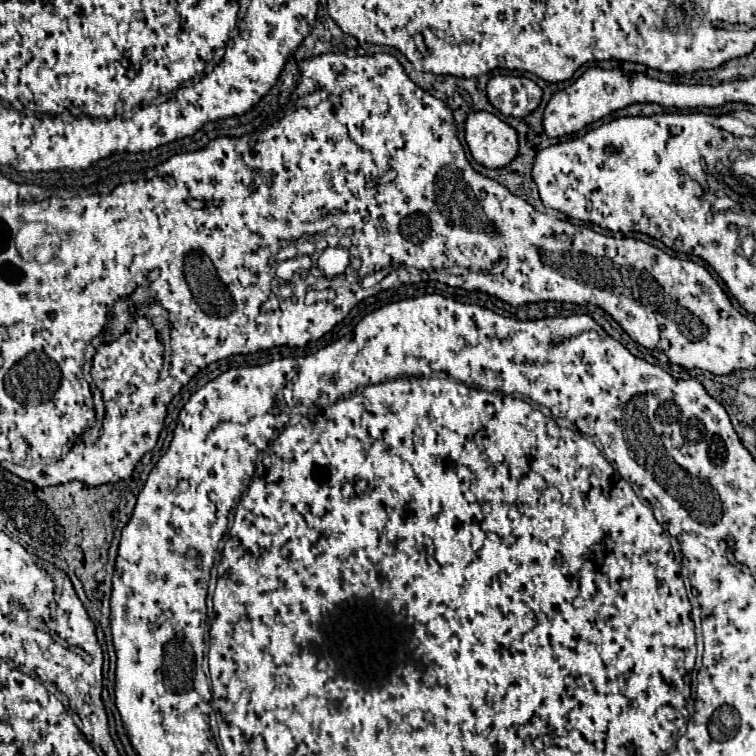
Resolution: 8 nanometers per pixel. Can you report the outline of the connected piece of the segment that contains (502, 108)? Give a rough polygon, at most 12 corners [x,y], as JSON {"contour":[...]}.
{"contour":[[497,74],[487,98],[503,116],[531,114],[541,88],[527,76]]}

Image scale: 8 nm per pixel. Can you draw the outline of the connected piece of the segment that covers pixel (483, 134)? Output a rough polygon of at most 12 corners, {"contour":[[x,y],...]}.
{"contour":[[489,112],[467,116],[465,140],[485,168],[507,166],[517,132]]}

